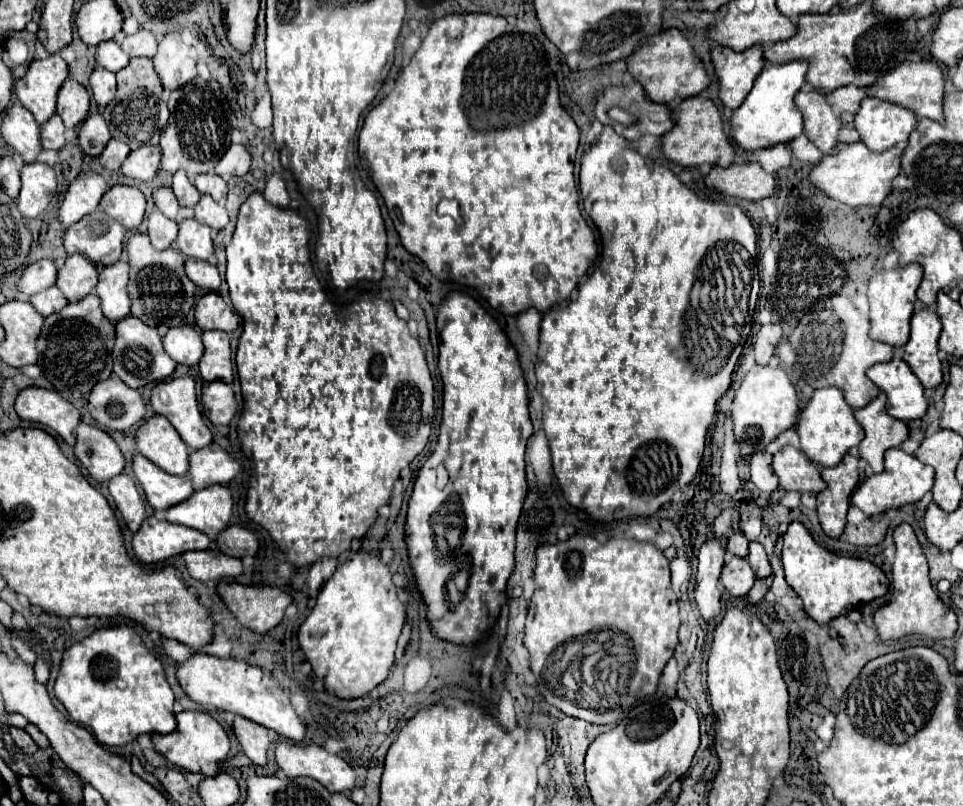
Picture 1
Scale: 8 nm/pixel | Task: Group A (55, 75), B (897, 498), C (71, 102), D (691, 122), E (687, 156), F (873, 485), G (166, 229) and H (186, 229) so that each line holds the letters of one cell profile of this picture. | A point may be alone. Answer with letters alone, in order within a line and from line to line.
A
B F
C
D E
G
H

